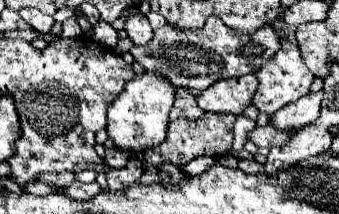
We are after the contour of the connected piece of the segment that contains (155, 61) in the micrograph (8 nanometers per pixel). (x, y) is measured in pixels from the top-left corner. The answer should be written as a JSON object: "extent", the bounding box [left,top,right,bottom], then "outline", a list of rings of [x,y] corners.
{"extent":[129,18,279,90],"outline":[[[209,18],[201,30],[177,30],[163,26],[145,46],[133,46],[129,52],[145,70],[165,76],[177,88],[205,90],[223,78],[253,74],[279,50],[279,34],[273,26],[263,26],[255,34],[237,34],[219,18]]]}

